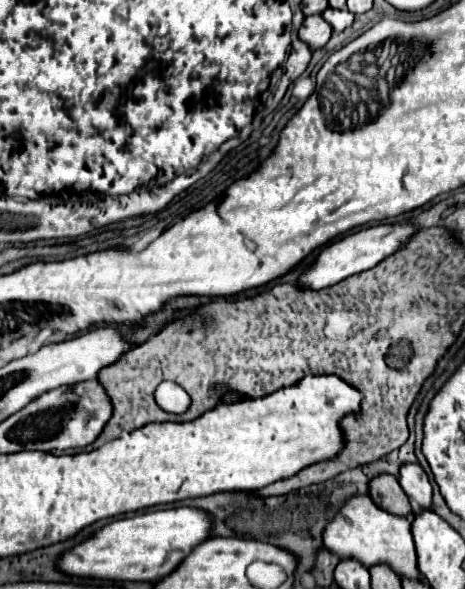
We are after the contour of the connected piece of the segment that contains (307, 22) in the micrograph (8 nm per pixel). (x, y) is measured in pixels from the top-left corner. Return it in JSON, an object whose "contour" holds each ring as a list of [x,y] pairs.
{"contour":[[[306,16],[300,30],[298,30],[302,42],[306,42],[312,50],[322,48],[332,34],[332,26],[322,16]]]}

